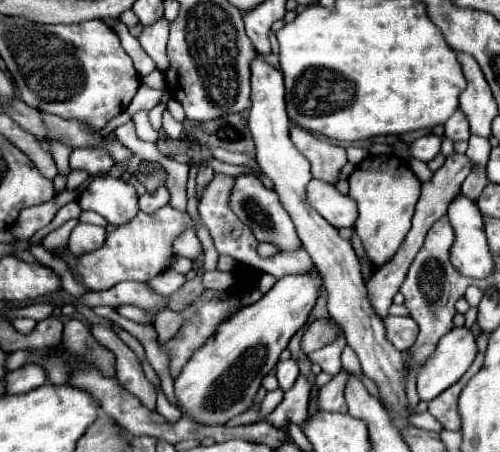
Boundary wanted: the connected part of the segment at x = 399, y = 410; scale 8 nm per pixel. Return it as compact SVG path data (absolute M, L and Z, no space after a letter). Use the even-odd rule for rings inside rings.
M257 55L251 61L251 115L249 115L249 129L257 147L257 163L261 171L275 183L275 193L279 195L285 211L291 215L297 235L311 255L315 267L321 271L323 287L329 293L329 315L341 323L345 331L347 343L359 355L363 373L379 385L383 401L395 411L393 423L401 429L409 421L407 413L407 397L405 397L405 383L403 383L403 355L385 339L385 325L379 315L373 315L373 307L369 307L365 295L365 283L361 279L361 265L351 247L351 241L339 237L337 229L333 229L317 211L313 211L305 199L305 187L311 181L311 165L309 161L297 151L297 147L289 139L289 117L285 111L285 89L283 89L283 73L275 69L271 63Z

